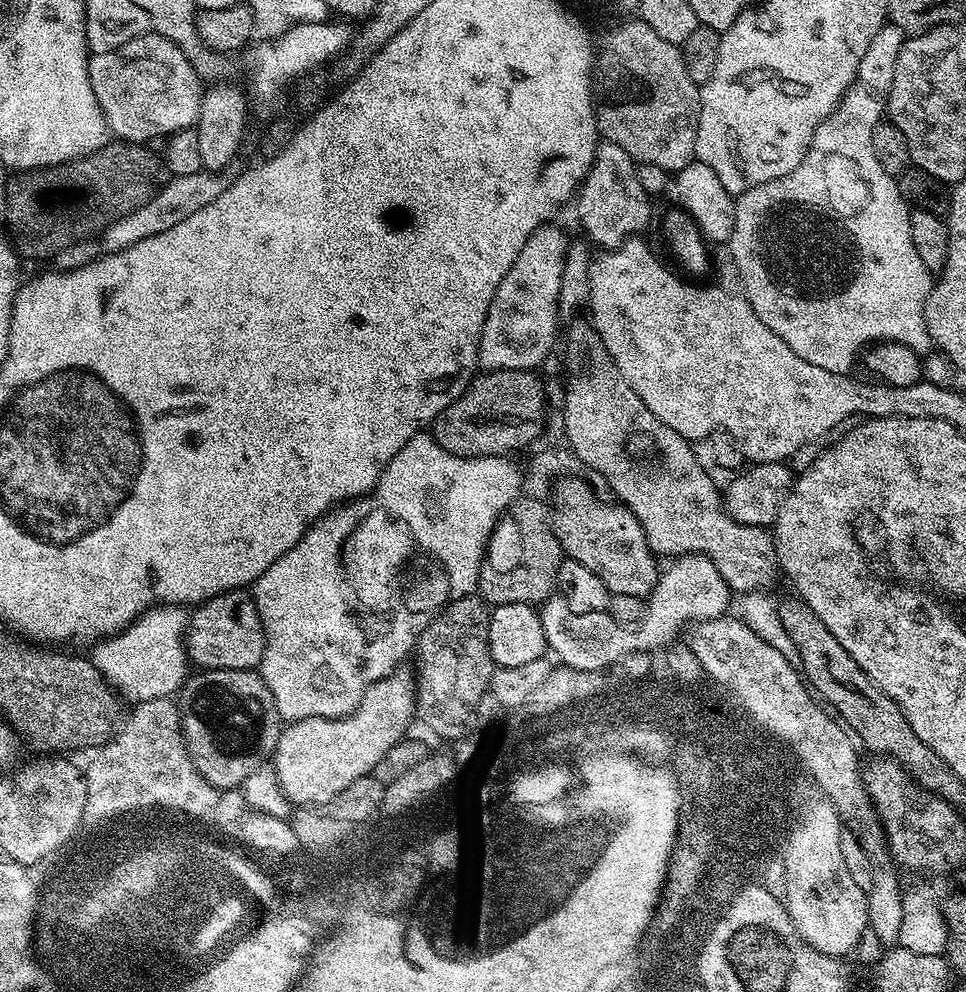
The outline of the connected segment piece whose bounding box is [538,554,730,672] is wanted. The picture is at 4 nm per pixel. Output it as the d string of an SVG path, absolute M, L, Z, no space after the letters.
M689 554L673 559L671 564L676 584L657 582L651 596L647 597L640 624L627 632L617 630L613 616L607 611L578 614L570 610L563 596L549 596L538 608L547 651L553 652L556 660L567 668L600 672L633 652L665 649L685 631L686 626L701 620L713 620L729 611L730 589L712 560L707 556Z

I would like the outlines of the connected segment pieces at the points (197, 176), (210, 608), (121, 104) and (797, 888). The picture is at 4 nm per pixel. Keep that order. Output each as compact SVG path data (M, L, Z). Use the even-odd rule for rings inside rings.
M201 170L189 176L172 176L159 192L153 194L150 202L138 206L138 210L126 214L125 217L119 218L104 229L102 233L103 251L108 254L122 252L134 246L134 242L142 242L142 238L150 238L154 234L162 234L162 230L170 230L170 226L178 226L178 222L202 210L202 206L210 206L210 202L214 202L214 198L218 198L222 190L232 185L234 176L230 173L231 171L228 170L223 172Z
M233 590L212 596L203 604L197 604L188 616L188 626L184 634L184 646L188 650L188 659L193 665L206 670L248 670L259 669L262 654L266 646L262 618L258 614L256 604L252 601L251 591Z
M151 30L144 32L138 38L130 38L130 42L126 42L126 46L118 50L95 53L89 59L88 73L94 98L98 98L98 106L108 123L108 131L121 141L144 144L152 142L148 140L154 139L155 136L167 138L173 132L181 132L182 129L195 125L200 113L202 81L184 51L174 46L170 38L159 36Z
M805 795L795 801L794 808L800 812L800 820L794 824L792 844L788 849L788 874L782 881L788 916L796 933L814 950L827 956L844 958L844 955L855 953L856 945L863 938L868 928L868 894L859 888L847 870L846 861L842 856L842 842L839 840L842 821L836 806L824 804L823 798Z

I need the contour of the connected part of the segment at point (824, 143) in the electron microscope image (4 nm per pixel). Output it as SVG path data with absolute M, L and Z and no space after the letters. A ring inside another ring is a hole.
M863 86L849 88L847 94L840 99L840 105L820 123L802 162L798 162L798 166L794 170L790 170L790 174L741 192L734 200L736 217L730 249L732 248L732 264L736 267L737 274L740 275L739 283L742 285L744 295L748 297L754 314L758 314L758 318L762 322L766 322L766 326L770 326L770 330L774 330L774 334L778 334L778 338L782 338L782 342L786 342L786 346L790 346L790 350L794 350L794 354L798 354L798 358L806 358L806 362L810 362L810 366L822 366L822 370L832 368L832 316L836 312L856 312L858 308L886 308L890 312L902 312L902 316L924 316L926 298L934 283L934 274L928 269L926 262L922 262L922 258L904 256L904 252L908 252L908 234L910 232L910 224L904 224L904 210L908 204L900 194L897 177L882 170L882 162L878 162L872 149L872 135L881 120L881 97ZM852 216L856 216L856 220L860 220L860 224L864 224L864 228L868 228L868 232L876 232L876 240L880 240L880 244L868 244L868 248L884 248L884 252L876 252L876 256L852 256Z

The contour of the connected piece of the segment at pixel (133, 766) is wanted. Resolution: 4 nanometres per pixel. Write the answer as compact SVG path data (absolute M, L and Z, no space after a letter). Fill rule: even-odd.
M144 698L137 704L140 705L129 716L127 713L114 735L99 745L95 753L97 756L92 760L96 769L84 777L88 787L88 820L104 820L104 816L112 816L112 812L124 812L124 808L136 808L136 804L176 804L176 808L188 808L188 812L204 812L211 800L222 800L221 793L213 784L208 784L202 774L198 774L190 758L184 736L180 732L179 707L168 698Z

